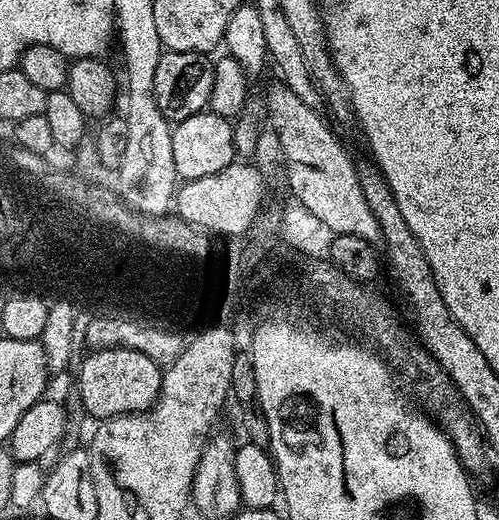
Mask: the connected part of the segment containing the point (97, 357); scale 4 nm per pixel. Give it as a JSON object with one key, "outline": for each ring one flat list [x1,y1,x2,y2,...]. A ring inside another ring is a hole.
{"outline":[[98,348,87,353,89,356,80,364,80,377,76,388,80,391,80,400,84,408,95,418,125,416,131,412,145,412,156,401,160,394,161,365,154,363,146,354,129,348]]}

